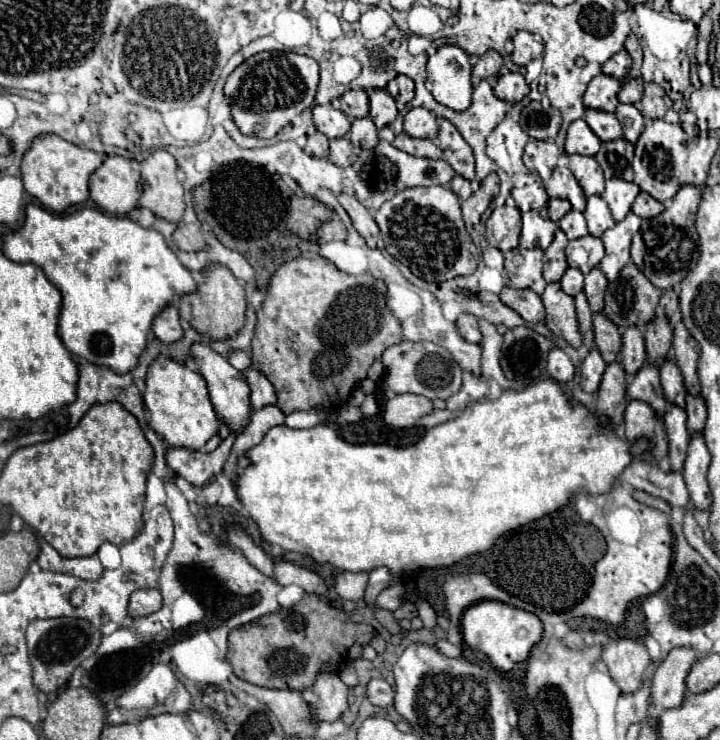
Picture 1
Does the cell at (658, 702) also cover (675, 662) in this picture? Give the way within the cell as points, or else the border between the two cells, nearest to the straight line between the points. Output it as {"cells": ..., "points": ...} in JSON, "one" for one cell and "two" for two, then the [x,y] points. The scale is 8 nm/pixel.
{"cells":"one","points":[[658,701]]}

